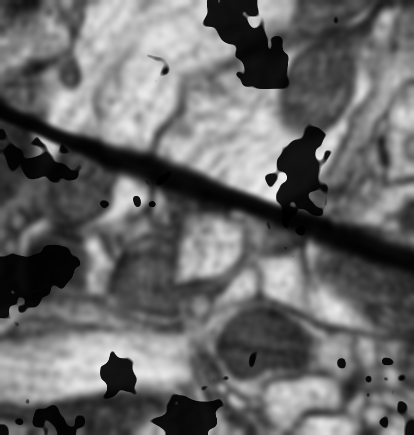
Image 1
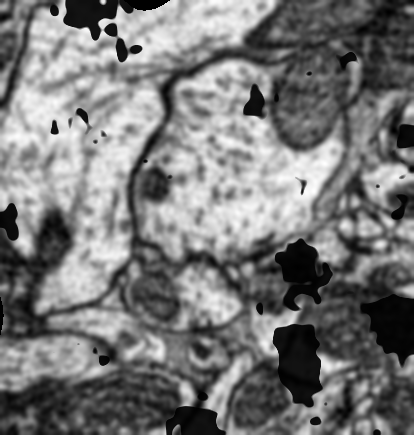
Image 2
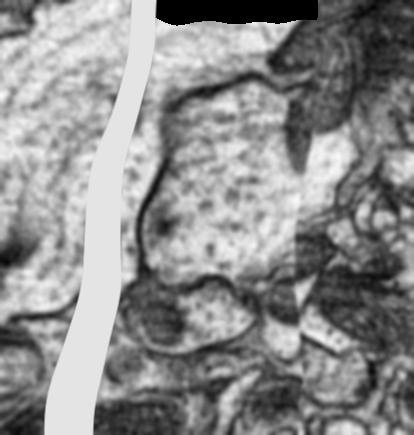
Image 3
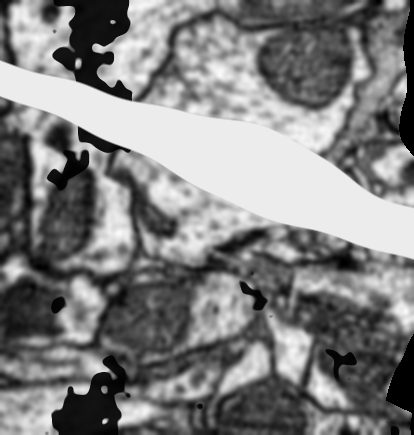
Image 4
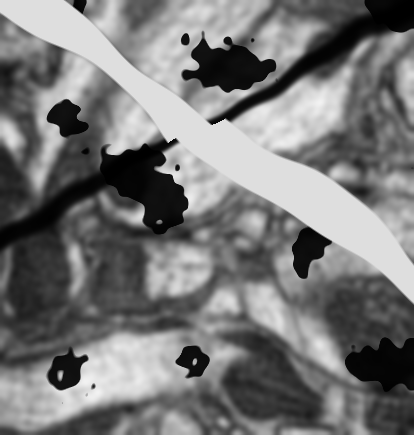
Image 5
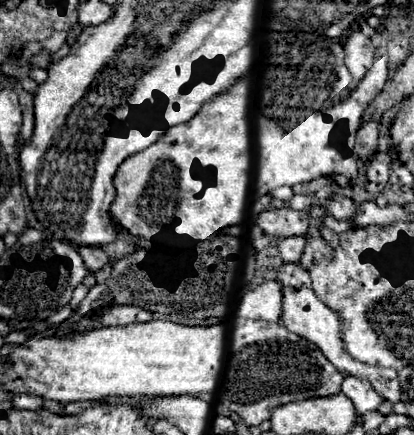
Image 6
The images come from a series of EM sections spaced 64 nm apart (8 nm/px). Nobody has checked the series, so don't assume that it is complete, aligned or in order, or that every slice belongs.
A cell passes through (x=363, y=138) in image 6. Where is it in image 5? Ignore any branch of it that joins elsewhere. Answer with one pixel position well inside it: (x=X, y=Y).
(x=375, y=113)

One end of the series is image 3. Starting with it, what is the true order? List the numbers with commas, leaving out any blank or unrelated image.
3, 2, 4, 1, 5, 6

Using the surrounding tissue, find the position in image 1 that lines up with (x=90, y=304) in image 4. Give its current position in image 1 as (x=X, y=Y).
(x=103, y=264)

